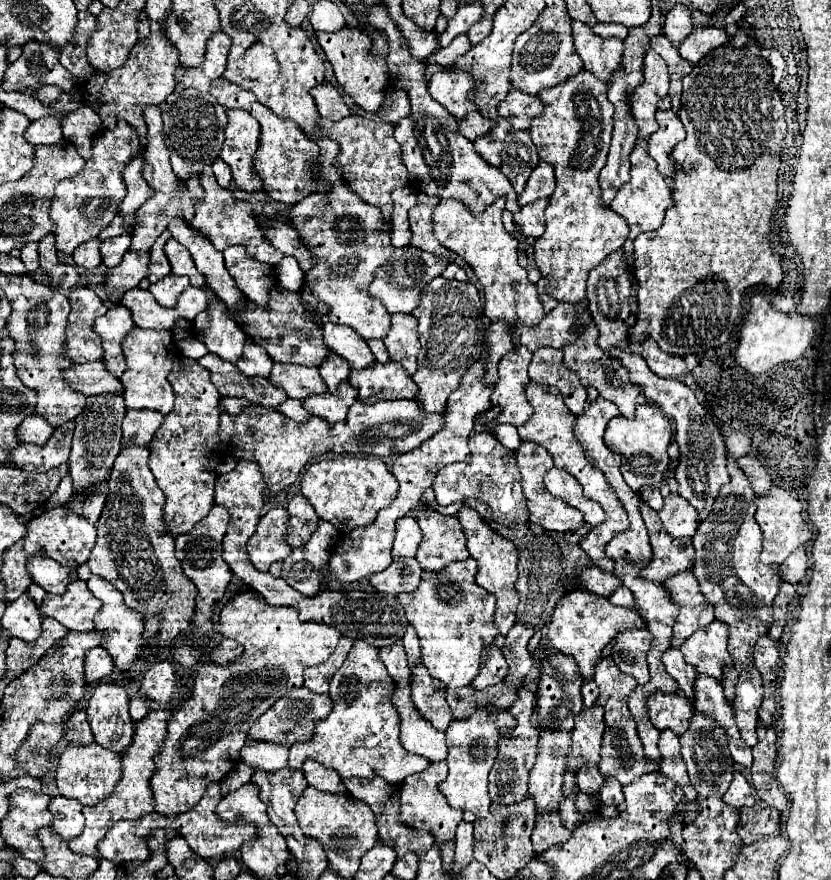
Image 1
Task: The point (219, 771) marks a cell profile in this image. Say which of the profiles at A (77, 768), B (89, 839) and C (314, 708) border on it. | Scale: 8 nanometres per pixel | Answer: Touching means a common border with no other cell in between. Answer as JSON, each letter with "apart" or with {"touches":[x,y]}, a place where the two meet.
{"A":"apart","B":{"touches":[154,761]},"C":{"touches":[268,709]}}

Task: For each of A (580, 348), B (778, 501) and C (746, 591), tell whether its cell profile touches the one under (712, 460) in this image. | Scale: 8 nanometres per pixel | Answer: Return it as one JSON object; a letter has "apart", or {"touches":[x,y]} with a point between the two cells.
{"A":{"touches":[630,378]},"B":"apart","C":{"touches":[726,469]}}

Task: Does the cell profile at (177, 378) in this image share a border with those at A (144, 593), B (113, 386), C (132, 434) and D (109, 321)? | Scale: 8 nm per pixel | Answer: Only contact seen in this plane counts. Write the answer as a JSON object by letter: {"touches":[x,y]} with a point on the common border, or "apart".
{"A":{"touches":[163,494]},"B":"apart","C":{"touches":[157,431]},"D":"apart"}

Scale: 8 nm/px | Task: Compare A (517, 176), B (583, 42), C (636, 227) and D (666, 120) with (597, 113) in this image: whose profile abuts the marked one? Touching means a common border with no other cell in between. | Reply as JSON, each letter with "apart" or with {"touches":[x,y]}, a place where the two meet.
{"A":{"touches":[534,145]},"B":{"touches":[596,77]},"C":{"touches":[626,223]},"D":"apart"}

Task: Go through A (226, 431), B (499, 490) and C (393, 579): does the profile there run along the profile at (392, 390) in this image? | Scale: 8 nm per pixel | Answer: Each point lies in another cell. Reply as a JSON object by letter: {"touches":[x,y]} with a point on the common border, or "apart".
{"A":{"touches":[385,399]},"B":"apart","C":"apart"}

